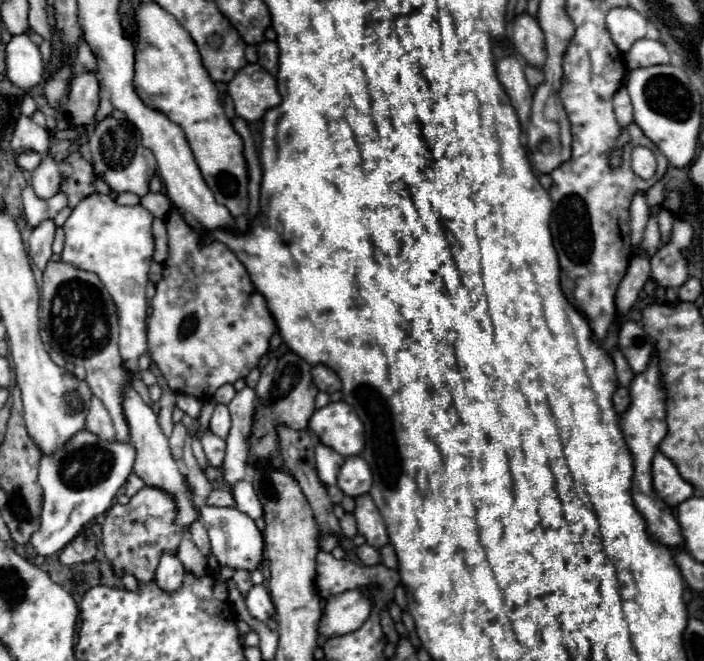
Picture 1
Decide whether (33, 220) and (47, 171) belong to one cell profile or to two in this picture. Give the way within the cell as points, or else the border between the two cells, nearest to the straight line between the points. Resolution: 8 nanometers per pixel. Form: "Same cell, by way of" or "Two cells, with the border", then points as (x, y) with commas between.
Two cells, with the border (29, 185), (32, 186), (32, 188), (34, 189), (36, 196), (39, 196), (44, 200), (47, 200), (48, 198), (55, 196), (60, 191)

